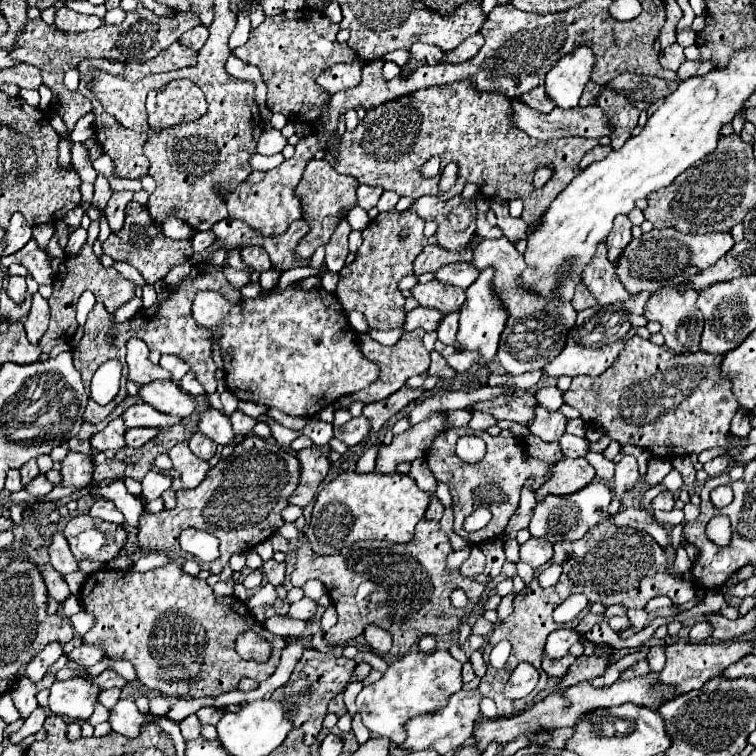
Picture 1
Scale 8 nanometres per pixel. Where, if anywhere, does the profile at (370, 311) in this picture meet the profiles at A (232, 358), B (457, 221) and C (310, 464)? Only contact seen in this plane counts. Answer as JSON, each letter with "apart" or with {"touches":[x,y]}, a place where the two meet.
{"A":{"touches":[340,303]},"B":{"touches":[417,215]},"C":"apart"}

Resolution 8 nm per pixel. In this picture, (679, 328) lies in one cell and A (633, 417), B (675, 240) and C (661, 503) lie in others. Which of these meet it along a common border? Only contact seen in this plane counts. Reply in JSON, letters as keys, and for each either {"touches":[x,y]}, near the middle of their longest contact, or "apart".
{"A":{"touches":[679,354]},"B":{"touches":[664,286]},"C":"apart"}

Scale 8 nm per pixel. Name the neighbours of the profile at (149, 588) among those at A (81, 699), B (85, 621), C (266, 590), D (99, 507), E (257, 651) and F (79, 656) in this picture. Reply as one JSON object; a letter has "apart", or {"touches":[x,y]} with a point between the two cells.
{"A":"apart","B":{"touches":[93,623]},"C":{"touches":[247,607]},"D":"apart","E":{"touches":[246,658]},"F":{"touches":[97,646]}}

